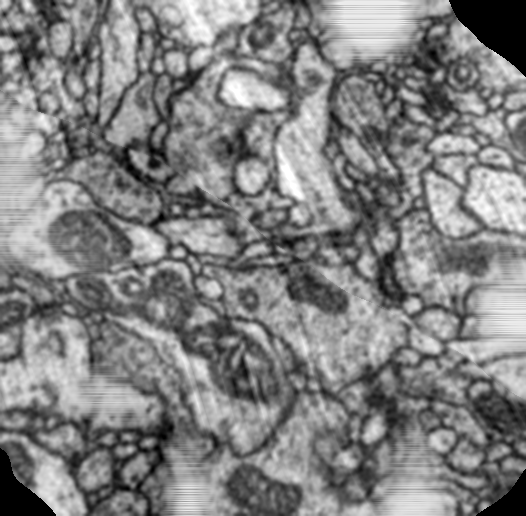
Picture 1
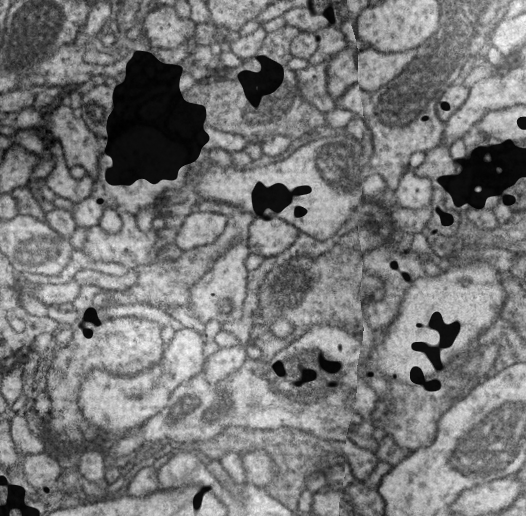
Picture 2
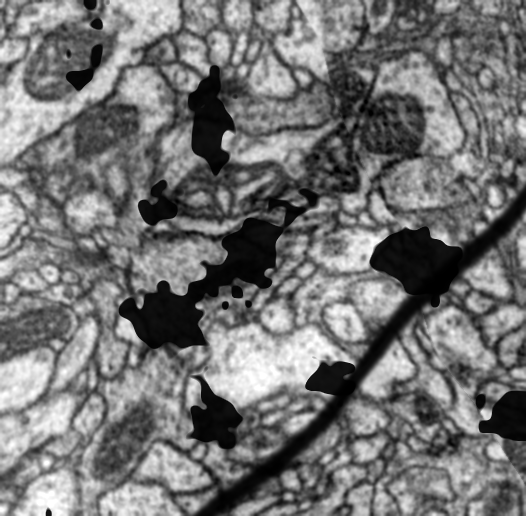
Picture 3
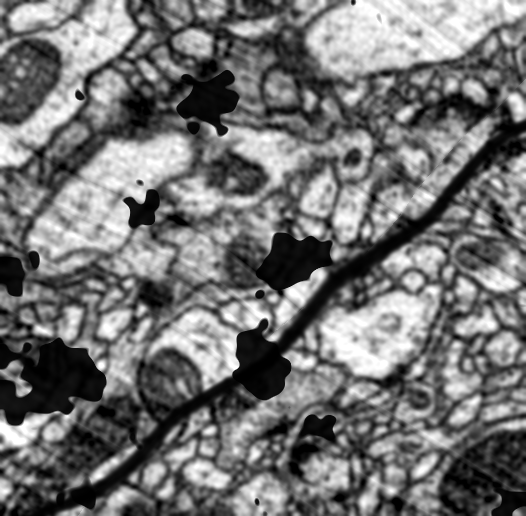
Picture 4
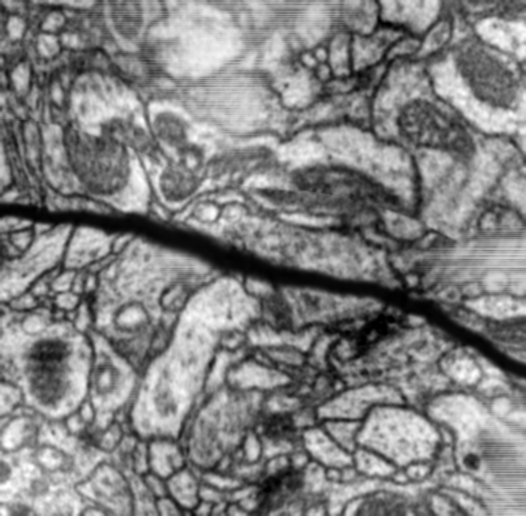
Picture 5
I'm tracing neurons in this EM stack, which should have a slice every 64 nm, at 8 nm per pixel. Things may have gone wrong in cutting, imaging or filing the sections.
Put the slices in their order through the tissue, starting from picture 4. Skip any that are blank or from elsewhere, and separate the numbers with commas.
4, 2, 3, 1, 5

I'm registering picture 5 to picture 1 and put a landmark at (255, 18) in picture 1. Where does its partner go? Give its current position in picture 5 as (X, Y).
(86, 389)

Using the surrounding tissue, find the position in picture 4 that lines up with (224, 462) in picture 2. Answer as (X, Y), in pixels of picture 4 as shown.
(313, 92)

